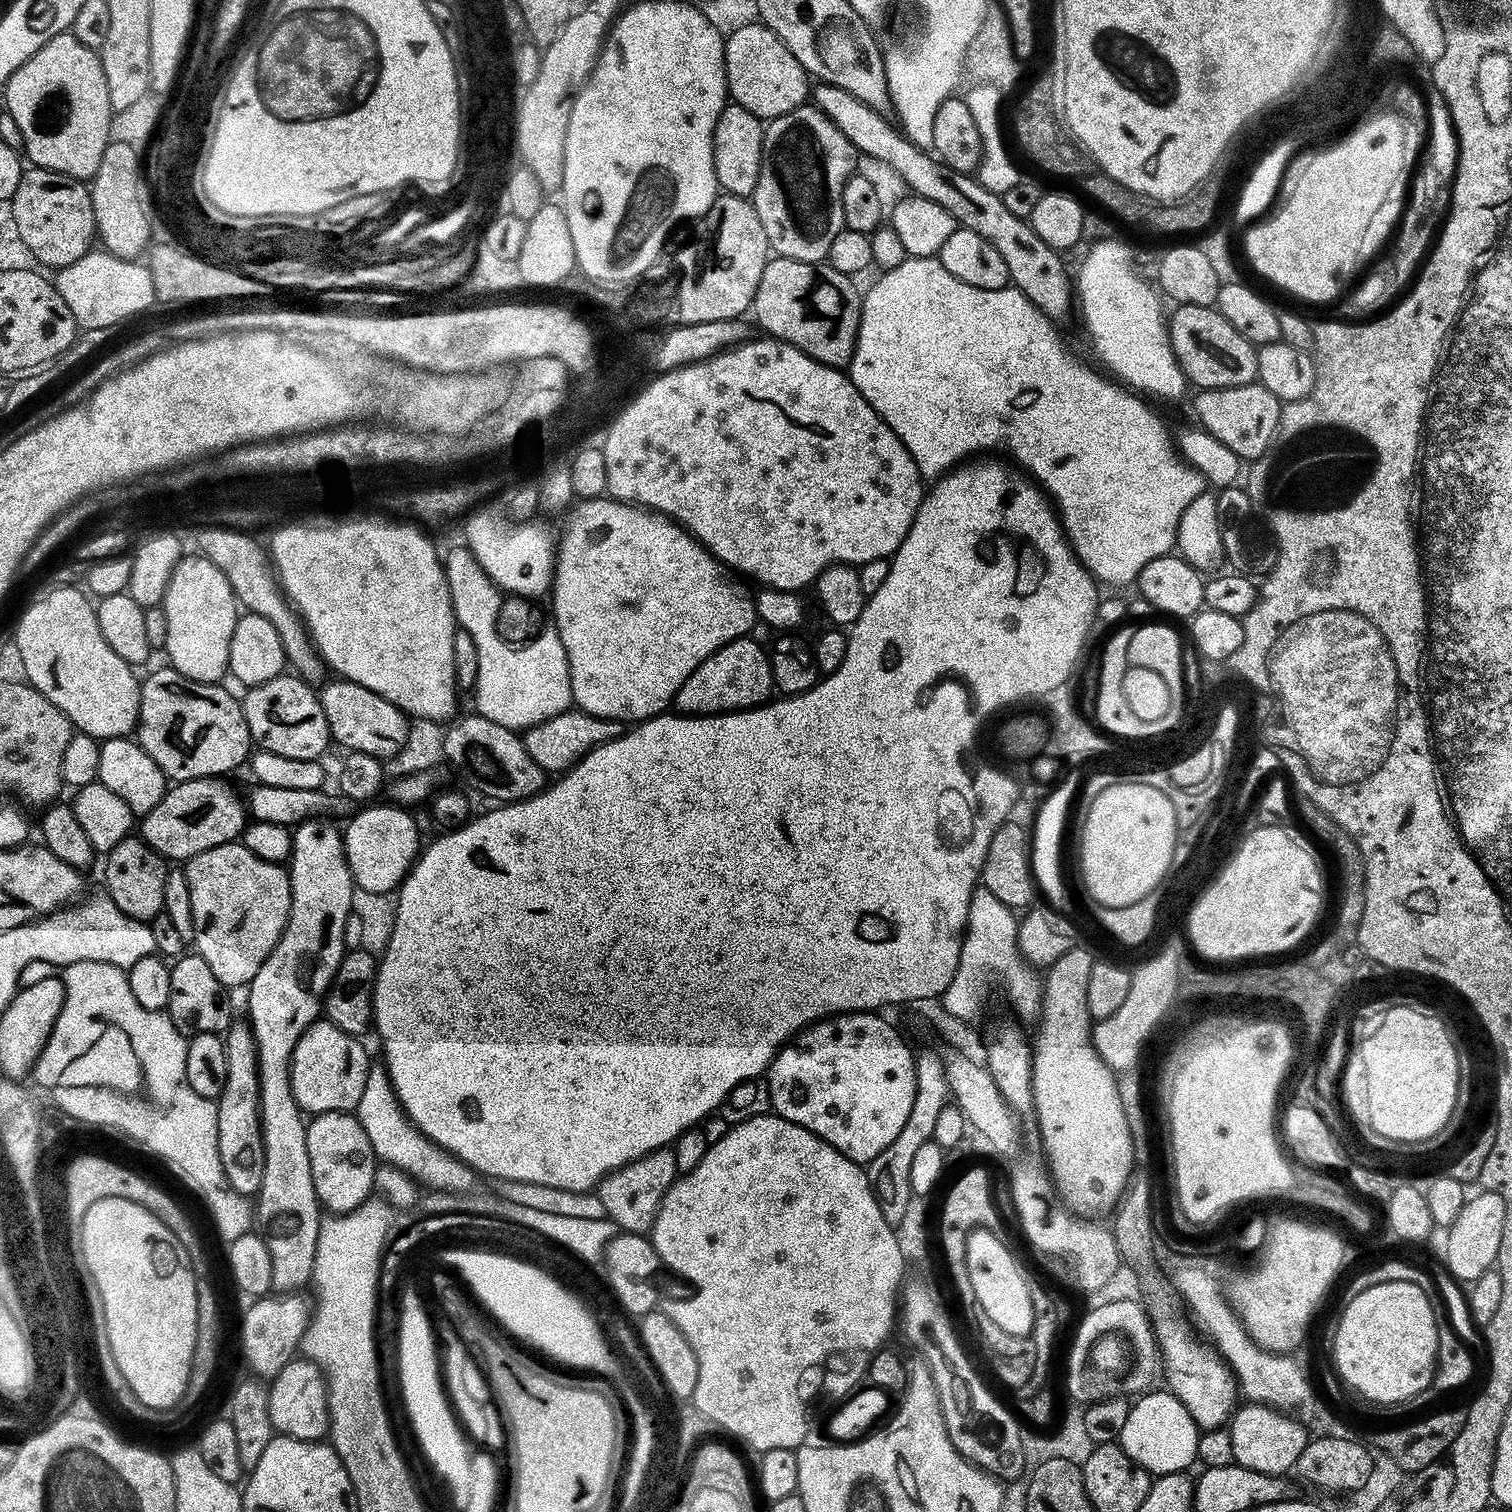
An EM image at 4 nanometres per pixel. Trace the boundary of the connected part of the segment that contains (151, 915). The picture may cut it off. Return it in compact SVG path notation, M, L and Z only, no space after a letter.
M130 834L122 842L118 842L118 846L114 846L114 850L110 850L104 857L104 884L108 887L106 896L118 906L118 910L122 914L126 914L129 918L149 922L155 918L160 912L165 911L164 907L164 887L168 881L168 873L170 864L160 853L155 852L146 841L139 835Z

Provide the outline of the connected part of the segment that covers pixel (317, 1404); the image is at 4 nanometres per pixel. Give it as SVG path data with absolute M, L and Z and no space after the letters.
M293 1358L274 1377L268 1388L270 1422L277 1433L291 1436L294 1440L319 1441L330 1432L328 1391L319 1368L307 1358Z

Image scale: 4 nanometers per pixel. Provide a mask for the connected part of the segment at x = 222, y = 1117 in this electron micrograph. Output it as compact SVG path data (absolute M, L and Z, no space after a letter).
M233 1023L224 1036L226 1078L218 1098L217 1146L229 1187L238 1195L252 1198L259 1193L264 1173L264 1135L260 1132L260 1078L256 1042L249 1025Z

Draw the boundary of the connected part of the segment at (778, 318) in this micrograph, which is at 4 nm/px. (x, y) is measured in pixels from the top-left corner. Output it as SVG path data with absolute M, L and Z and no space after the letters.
M783 258L769 259L766 270L762 270L762 282L752 299L751 311L756 312L756 320L765 328L767 335L774 340L784 340L802 350L810 358L823 364L844 366L851 361L856 348L856 335L860 329L860 310L862 307L861 289L856 289L853 277L834 270L827 262L811 264L801 260Z

